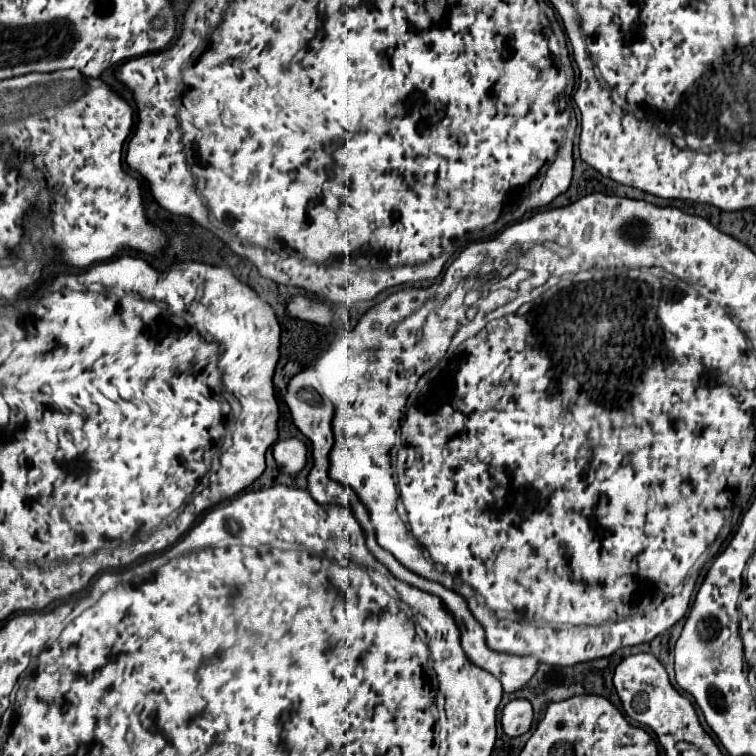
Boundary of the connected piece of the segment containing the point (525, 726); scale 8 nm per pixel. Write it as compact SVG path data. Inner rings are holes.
M513 699L511 703L505 705L503 715L501 715L501 725L503 731L509 737L517 737L529 731L533 721L533 707L527 699Z

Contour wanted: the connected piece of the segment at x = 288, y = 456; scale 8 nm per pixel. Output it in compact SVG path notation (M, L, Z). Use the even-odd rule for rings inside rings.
M287 437L283 441L277 441L273 447L273 457L283 473L295 475L305 467L307 461L307 447L297 437Z

